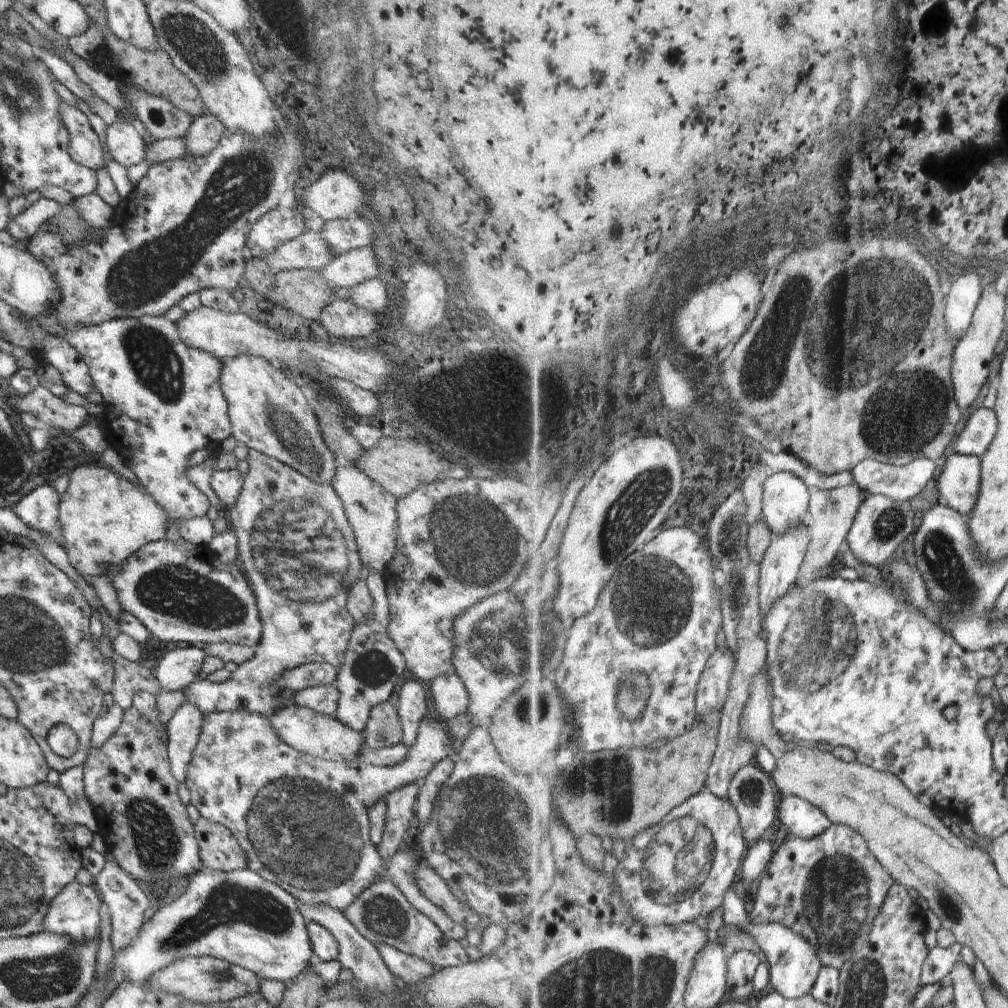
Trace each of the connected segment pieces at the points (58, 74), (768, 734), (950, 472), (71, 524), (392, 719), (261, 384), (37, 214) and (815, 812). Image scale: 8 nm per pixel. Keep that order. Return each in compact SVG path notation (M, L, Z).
M44 48L40 49L39 58L44 61L46 67L50 69L54 77L75 94L77 98L87 103L93 101L93 97L96 94L78 78L72 66L65 59L52 54L52 52L48 52L48 50L44 50Z
M768 664L765 669L759 674L753 684L752 696L746 705L743 720L743 737L751 736L757 742L757 748L760 745L768 746L768 750L774 748L774 752L780 752L784 756L787 752L787 737L775 727L775 714L773 713L774 690L771 685L771 671L768 671Z
M951 452L938 478L946 504L967 518L976 508L982 486L983 460L978 455Z
M92 464L78 465L69 472L69 487L60 495L59 521L63 548L69 563L81 574L99 577L107 567L122 563L145 544L162 540L171 525L193 545L208 545L214 536L213 522L204 515L191 519L170 519L142 486L138 489L122 475Z
M388 702L373 706L362 733L364 744L374 751L400 743L403 730L397 709Z
M248 353L223 360L222 364L219 385L228 405L227 413L231 422L231 435L239 444L259 450L261 453L291 466L309 479L331 484L339 461L324 442L319 422L308 400L304 397L304 393L294 381L286 377L286 369L265 358Z
M42 197L30 205L22 214L9 217L5 229L12 236L12 239L17 241L16 247L24 249L40 225L44 224L47 219L53 219L62 210L63 206L60 203Z
M782 795L779 807L779 818L793 837L811 839L833 825L823 809L801 796Z

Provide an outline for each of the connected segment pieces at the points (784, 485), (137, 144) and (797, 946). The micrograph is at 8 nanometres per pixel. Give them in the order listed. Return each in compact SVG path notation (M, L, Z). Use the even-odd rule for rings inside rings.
M770 473L765 484L763 516L774 534L787 533L810 514L811 490L794 473Z
M116 122L106 130L106 144L112 158L128 169L147 158L147 142L130 124Z
M750 923L749 927L740 926L743 932L756 939L767 956L771 968L772 984L776 991L788 998L797 999L809 995L824 968L817 948L804 935L780 923Z

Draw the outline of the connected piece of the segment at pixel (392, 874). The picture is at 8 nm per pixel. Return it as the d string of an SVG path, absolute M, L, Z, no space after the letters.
M236 709L233 711L214 711L209 713L202 713L200 734L198 735L196 746L192 751L191 763L188 764L187 777L185 784L190 791L192 806L195 806L202 817L205 819L216 821L218 824L224 825L231 833L232 836L238 841L238 844L245 852L247 867L265 878L267 881L273 882L283 888L288 894L291 894L296 901L307 905L325 905L326 907L332 907L339 910L344 914L347 908L352 904L356 897L364 892L365 888L368 888L378 877L386 877L390 882L393 882L398 890L406 897L406 900L419 912L425 914L441 931L447 939L462 940L466 938L466 929L459 924L456 924L455 920L452 920L446 912L441 908L438 908L435 904L429 902L422 891L418 888L415 881L414 871L417 868L419 862L423 861L422 857L419 857L416 847L400 848L396 854L393 854L389 861L384 861L380 854L378 854L376 846L372 844L369 839L369 809L372 808L378 802L378 800L384 798L391 790L400 788L401 786L421 783L423 779L428 776L428 773L433 769L433 766L444 759L454 758L457 752L457 746L453 742L453 738L449 735L449 732L445 729L441 720L438 719L432 713L426 715L419 724L417 730L416 740L409 748L406 758L400 763L391 767L383 767L376 765L366 764L364 761L352 761L352 762L336 762L323 759L322 757L315 757L311 754L304 754L298 752L295 748L292 748L289 744L286 744L277 734L270 718L261 715L260 713L251 713L244 709Z

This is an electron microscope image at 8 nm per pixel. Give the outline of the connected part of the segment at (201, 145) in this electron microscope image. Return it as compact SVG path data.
M208 113L196 117L184 136L188 156L208 156L224 134L226 134L225 126L215 114Z

